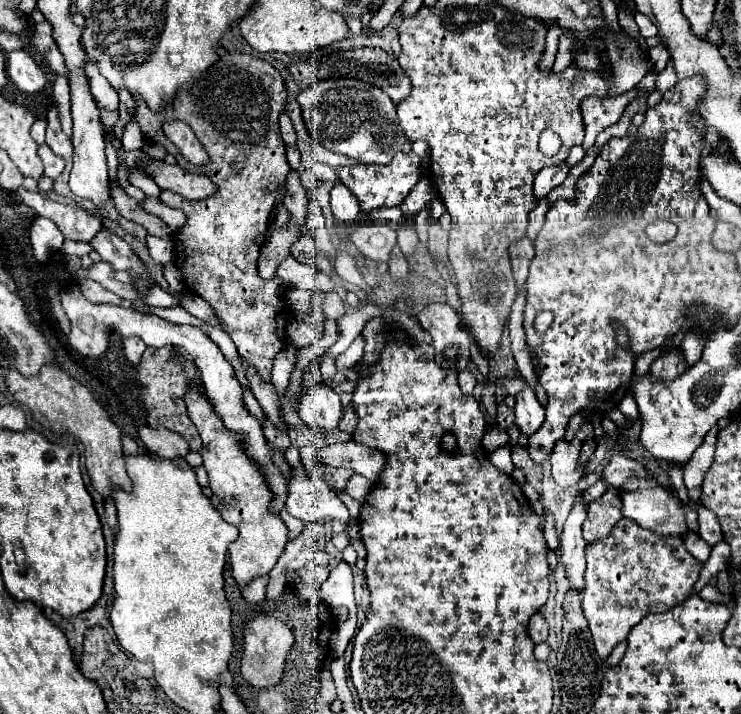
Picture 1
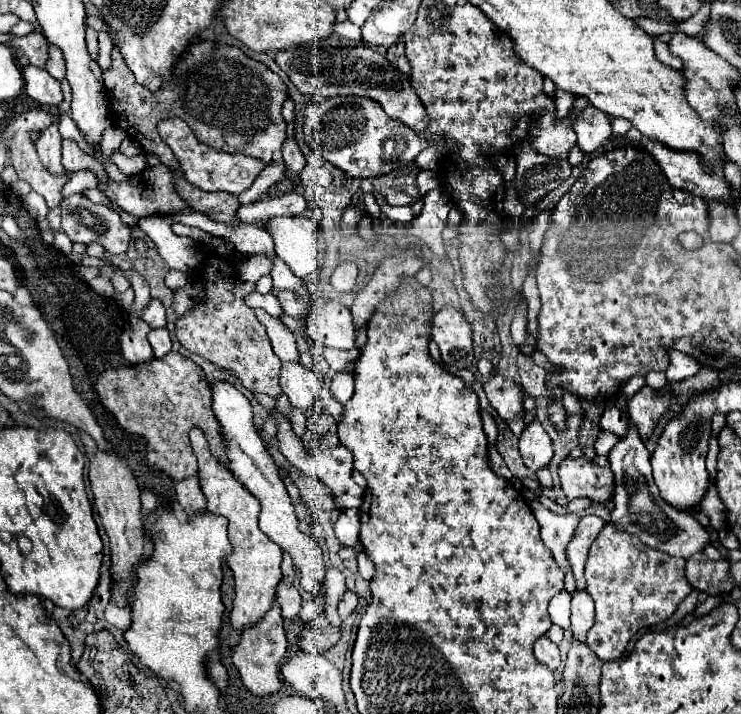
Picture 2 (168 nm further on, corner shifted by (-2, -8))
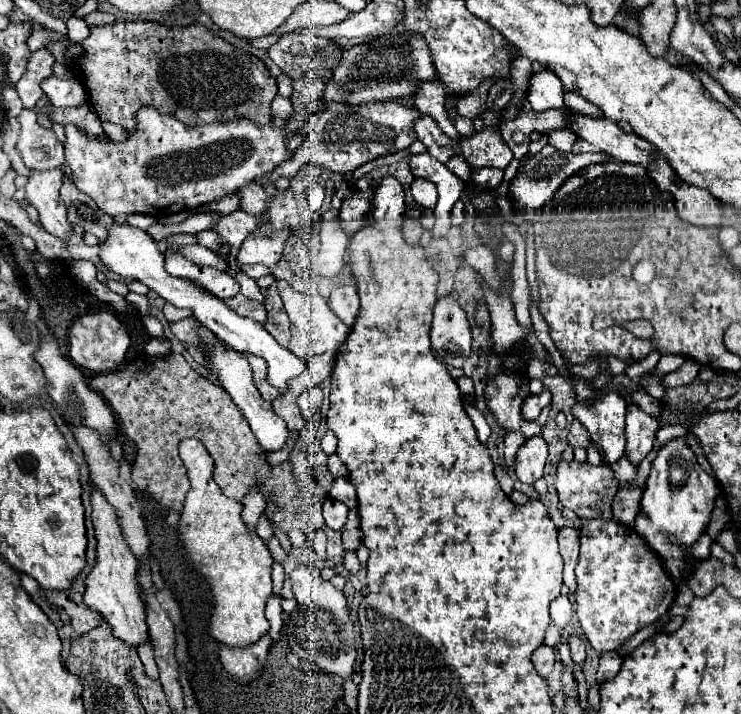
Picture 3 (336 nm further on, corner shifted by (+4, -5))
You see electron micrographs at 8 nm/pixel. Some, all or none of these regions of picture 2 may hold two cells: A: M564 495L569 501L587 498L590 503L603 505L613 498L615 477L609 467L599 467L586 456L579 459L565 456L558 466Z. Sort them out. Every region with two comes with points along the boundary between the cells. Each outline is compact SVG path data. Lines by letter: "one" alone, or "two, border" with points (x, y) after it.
A: one

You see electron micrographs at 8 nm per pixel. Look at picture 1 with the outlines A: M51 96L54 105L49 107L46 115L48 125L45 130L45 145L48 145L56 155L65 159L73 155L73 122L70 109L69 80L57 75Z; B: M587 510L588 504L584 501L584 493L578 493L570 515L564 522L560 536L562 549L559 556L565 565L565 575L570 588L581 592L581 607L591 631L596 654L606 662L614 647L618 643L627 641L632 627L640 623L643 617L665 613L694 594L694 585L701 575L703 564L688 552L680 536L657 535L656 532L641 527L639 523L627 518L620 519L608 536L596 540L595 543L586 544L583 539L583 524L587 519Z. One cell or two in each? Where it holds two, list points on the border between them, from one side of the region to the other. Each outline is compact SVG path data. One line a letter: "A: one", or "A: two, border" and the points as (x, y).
A: two, border (54, 105), (58, 111), (60, 128), (70, 140)
B: two, border (587, 544), (584, 549), (584, 583), (581, 591)

